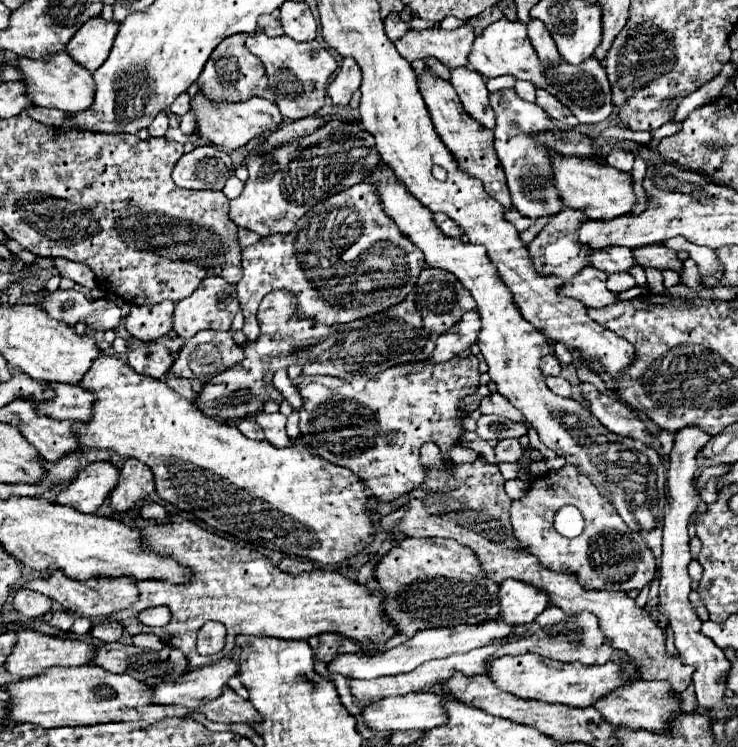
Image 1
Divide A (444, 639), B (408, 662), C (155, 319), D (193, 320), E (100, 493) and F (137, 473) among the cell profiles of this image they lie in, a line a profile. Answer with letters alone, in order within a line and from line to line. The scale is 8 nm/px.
A B
C
D
E
F

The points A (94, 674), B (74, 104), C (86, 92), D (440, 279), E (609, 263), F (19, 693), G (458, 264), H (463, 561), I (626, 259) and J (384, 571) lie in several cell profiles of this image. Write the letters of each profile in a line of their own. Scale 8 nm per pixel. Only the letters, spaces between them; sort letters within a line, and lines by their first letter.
A F
B C
D
E I
G
H J

